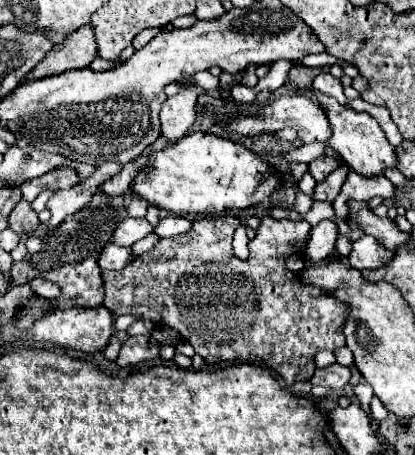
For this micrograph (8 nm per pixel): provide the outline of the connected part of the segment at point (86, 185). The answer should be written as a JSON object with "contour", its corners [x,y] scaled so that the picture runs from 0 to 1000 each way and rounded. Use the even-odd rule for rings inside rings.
{"contour":[[[287,356],[243,360],[243,365],[234,365],[224,387],[195,396],[181,413],[133,422],[128,435],[113,444],[113,462],[123,466],[123,484],[113,492],[123,501],[137,501],[161,475],[195,462],[258,396],[267,396],[282,378],[292,378],[292,369],[296,369],[296,360],[287,360]]]}

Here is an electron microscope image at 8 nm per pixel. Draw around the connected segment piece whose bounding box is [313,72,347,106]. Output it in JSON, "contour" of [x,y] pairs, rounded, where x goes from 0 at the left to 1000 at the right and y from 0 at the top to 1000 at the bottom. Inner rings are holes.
{"contour":[[[778,158],[778,163],[769,163],[769,167],[759,171],[759,180],[754,180],[754,198],[773,202],[773,207],[783,207],[783,211],[807,215],[822,233],[836,229],[836,215],[831,215],[831,207],[827,207],[827,189],[822,189],[822,180],[817,180],[812,171],[802,171],[793,158]]]}

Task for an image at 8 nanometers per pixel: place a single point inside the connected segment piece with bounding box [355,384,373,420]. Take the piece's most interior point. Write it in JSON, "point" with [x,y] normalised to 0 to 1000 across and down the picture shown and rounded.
{"point":[875,859]}

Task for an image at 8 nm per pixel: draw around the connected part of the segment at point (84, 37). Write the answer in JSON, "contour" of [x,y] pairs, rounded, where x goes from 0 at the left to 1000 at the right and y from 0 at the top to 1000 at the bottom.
{"contour":[[[210,53],[181,66],[171,79],[161,79],[152,97],[128,101],[128,110],[104,127],[104,136],[65,163],[65,171],[89,176],[152,163],[157,154],[171,149],[210,149],[229,123],[234,123],[229,66],[224,53]]]}

